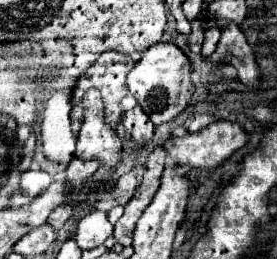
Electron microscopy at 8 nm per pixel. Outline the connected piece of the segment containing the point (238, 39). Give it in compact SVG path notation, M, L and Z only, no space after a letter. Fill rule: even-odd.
M236 23L220 27L220 41L210 59L214 63L228 63L236 67L240 81L246 85L254 85L260 77L260 69L254 61L252 47L246 43L246 37Z

